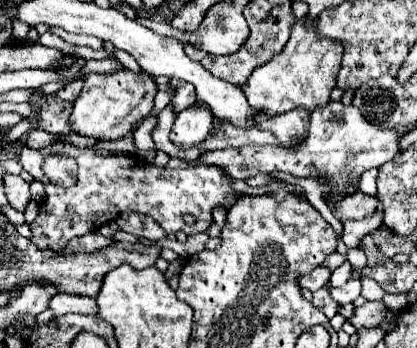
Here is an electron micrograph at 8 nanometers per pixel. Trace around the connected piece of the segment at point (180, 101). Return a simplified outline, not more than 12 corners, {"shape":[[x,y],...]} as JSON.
{"shape":[[192,84],[176,88],[174,112],[186,108],[196,100],[196,88]]}

